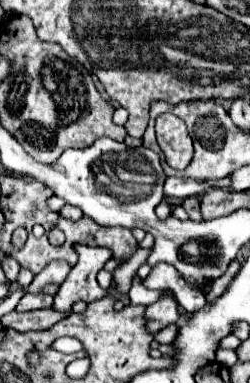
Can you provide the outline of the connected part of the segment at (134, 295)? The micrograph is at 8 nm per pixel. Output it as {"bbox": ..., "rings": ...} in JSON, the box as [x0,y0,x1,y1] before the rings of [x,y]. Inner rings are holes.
{"bbox":[128,277,166,305],"rings":[[[134,277],[134,283],[132,283],[132,289],[128,291],[128,297],[130,297],[130,305],[152,305],[156,303],[158,299],[162,299],[166,291],[148,291],[138,277]]]}

